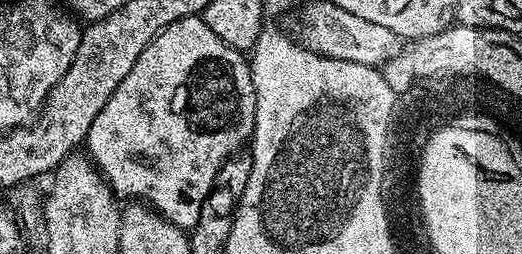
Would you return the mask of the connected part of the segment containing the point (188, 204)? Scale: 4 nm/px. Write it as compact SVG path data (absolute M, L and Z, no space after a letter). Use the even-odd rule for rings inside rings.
M202 16L186 17L161 30L148 43L145 51L141 51L137 63L133 63L133 71L129 71L129 75L125 75L125 79L121 79L117 91L113 91L113 95L109 95L109 103L105 103L105 107L101 107L97 119L93 119L93 127L89 127L87 132L85 149L116 198L138 199L154 209L156 213L160 213L166 221L173 223L177 228L190 231L197 223L197 215L201 215L201 203L205 203L205 199L213 187L213 179L217 175L217 171L228 157L240 152L250 142L255 132L256 111L255 79L251 76L248 58L240 50L221 43L221 39L217 39L217 35L213 35L213 31L209 31Z

